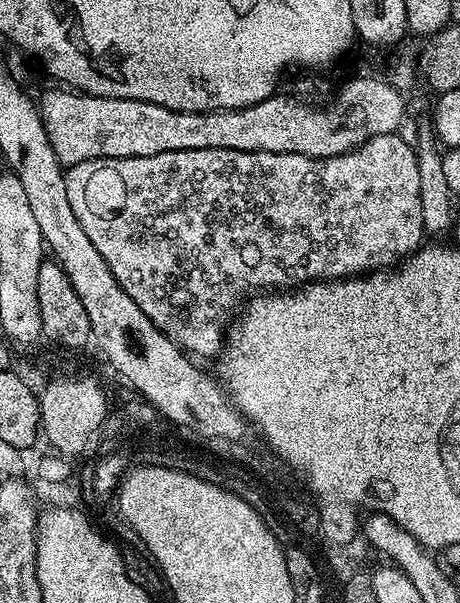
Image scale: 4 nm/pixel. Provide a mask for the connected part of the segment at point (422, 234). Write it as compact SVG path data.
M397 132L379 134L375 138L363 142L359 147L352 148L349 152L344 152L331 158L311 158L303 154L287 154L286 152L248 152L247 150L208 148L207 150L175 150L174 152L164 152L163 154L128 156L127 158L115 158L114 160L88 160L87 162L68 165L65 173L65 181L67 182L67 202L71 202L71 210L75 210L75 218L79 218L79 226L83 226L83 234L87 234L87 238L91 238L91 246L95 246L95 250L99 250L99 254L103 254L103 262L107 262L111 274L115 274L119 286L123 286L123 290L133 299L135 306L139 306L139 310L143 310L143 314L147 314L147 318L151 318L151 322L162 334L175 341L178 348L192 354L194 357L213 355L213 357L216 357L222 351L227 339L227 329L232 325L235 319L235 313L250 298L264 293L266 290L296 290L306 284L323 280L343 280L362 274L392 269L394 266L400 265L405 257L412 256L418 248L422 247L423 241L427 236L425 227L423 226L423 210L419 207L419 166L417 165L417 153L414 145L410 141L408 144L401 137L401 134Z

